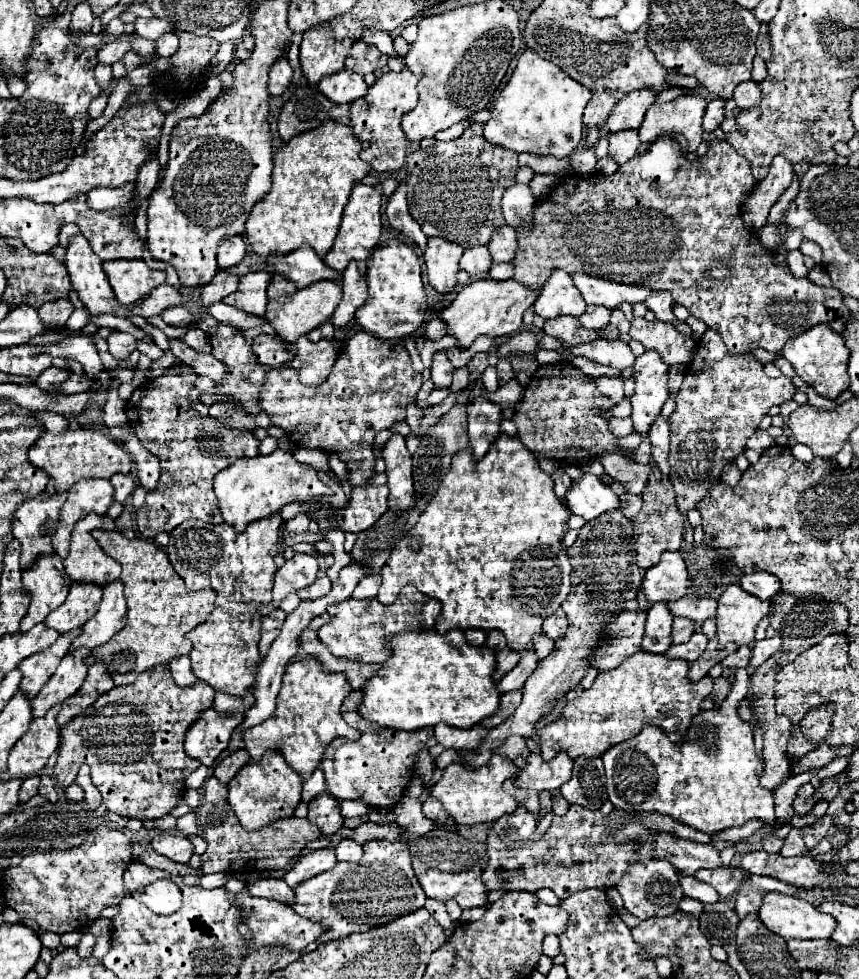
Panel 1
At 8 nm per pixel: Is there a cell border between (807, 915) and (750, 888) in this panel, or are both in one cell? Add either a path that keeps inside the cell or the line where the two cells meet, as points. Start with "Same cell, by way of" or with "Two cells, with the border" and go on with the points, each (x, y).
Two cells, with the border (758, 914), (759, 909), (762, 905), (763, 897), (765, 897), (767, 893), (777, 892), (784, 893), (790, 896), (804, 897)

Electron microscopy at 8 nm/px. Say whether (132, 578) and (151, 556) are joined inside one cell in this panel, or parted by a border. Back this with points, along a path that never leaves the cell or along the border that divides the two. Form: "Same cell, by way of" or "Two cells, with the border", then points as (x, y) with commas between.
Same cell, by way of (146, 569)

